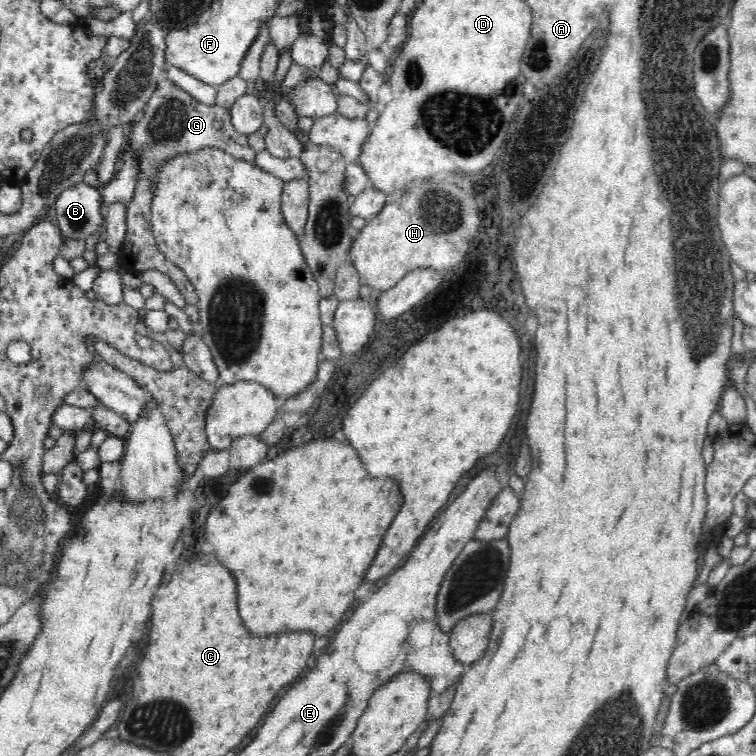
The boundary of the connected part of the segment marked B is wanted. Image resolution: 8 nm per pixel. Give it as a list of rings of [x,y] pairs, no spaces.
[[[84,181],[63,188],[53,202],[55,222],[64,237],[82,237],[85,240],[94,231],[102,229],[104,218],[99,214],[100,193]]]

